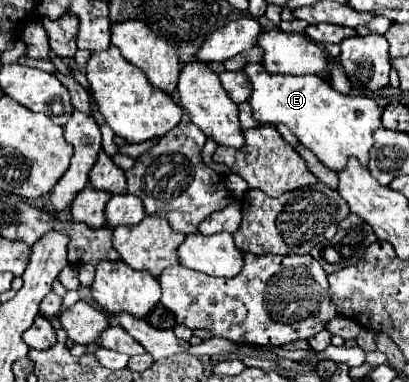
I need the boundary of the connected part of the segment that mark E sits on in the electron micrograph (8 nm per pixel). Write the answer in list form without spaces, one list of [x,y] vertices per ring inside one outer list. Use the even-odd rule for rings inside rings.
[[[248,63],[242,67],[244,75],[250,79],[252,93],[246,103],[238,105],[240,123],[244,129],[258,127],[258,125],[276,125],[280,135],[294,147],[294,143],[302,143],[306,149],[316,153],[316,157],[334,171],[344,169],[346,159],[350,155],[358,157],[362,165],[368,163],[368,149],[372,147],[372,131],[380,127],[378,105],[370,97],[356,97],[356,95],[342,95],[332,85],[316,75],[272,75],[262,65]],[[252,117],[258,121],[254,121]],[[296,137],[298,141],[296,141]]]

